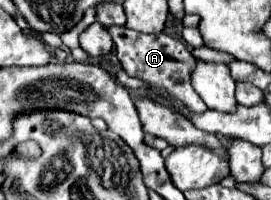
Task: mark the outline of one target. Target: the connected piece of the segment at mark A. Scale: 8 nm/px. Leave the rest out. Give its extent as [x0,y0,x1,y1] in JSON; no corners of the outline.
[108,27,208,113]

